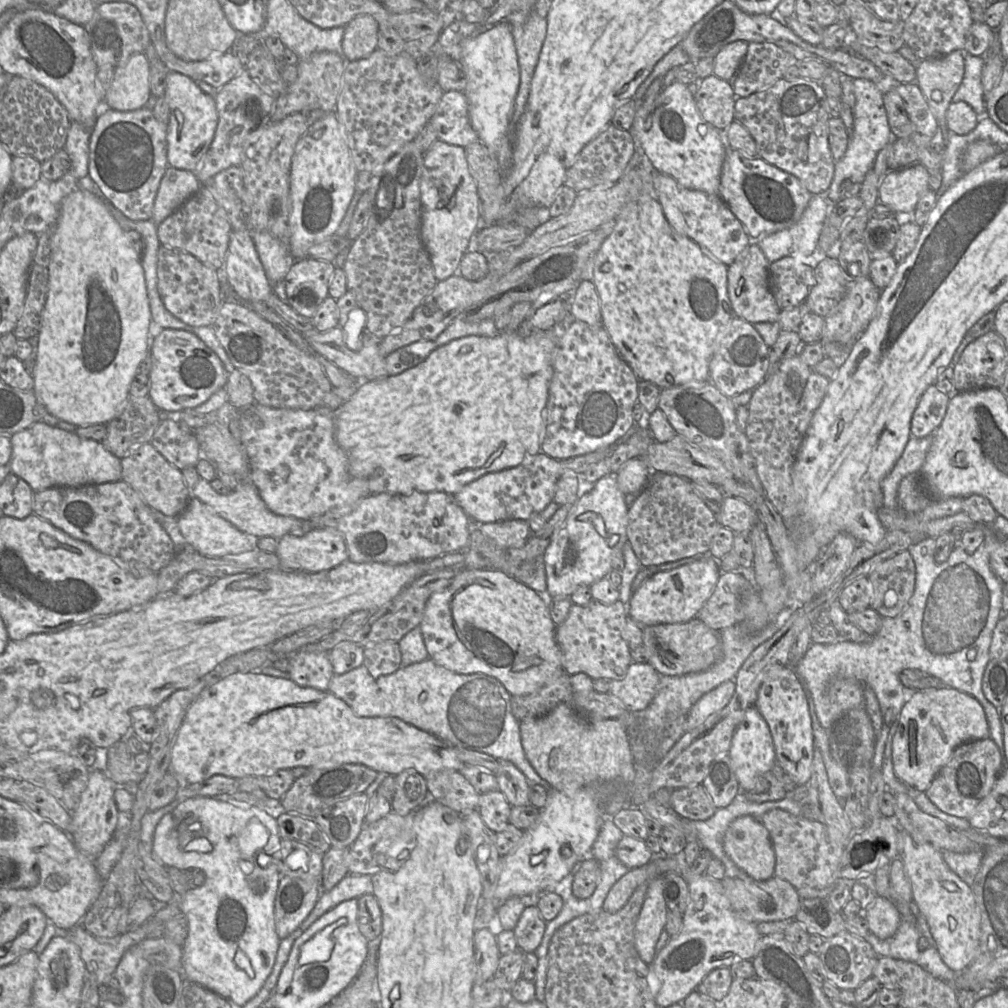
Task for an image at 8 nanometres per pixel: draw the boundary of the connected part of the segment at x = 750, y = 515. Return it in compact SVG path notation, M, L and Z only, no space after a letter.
M732 496L724 497L717 517L721 526L731 529L735 534L750 532L759 520L754 505Z

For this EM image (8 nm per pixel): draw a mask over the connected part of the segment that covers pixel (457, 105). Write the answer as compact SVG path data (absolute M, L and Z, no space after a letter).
M444 91L429 122L436 131L437 139L447 144L465 148L479 140L477 133L470 123L466 96L461 91Z

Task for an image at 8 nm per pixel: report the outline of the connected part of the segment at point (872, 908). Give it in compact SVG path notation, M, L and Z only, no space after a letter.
M877 896L865 910L865 920L870 933L880 939L887 939L896 933L902 918L897 906L891 900Z

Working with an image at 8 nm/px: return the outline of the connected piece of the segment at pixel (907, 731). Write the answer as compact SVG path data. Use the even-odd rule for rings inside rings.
M951 687L913 692L900 713L893 738L893 766L905 784L925 792L959 745L990 737L985 711L973 696Z

